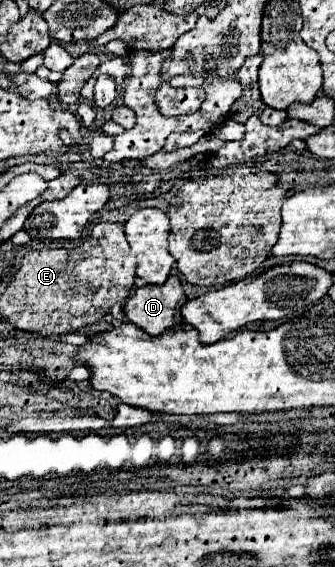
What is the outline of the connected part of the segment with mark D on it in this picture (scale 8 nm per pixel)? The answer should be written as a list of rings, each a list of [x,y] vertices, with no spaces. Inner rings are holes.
[[[171,275],[163,285],[143,285],[123,305],[127,319],[149,335],[161,335],[173,327],[177,303],[183,297],[183,287],[177,275]]]

